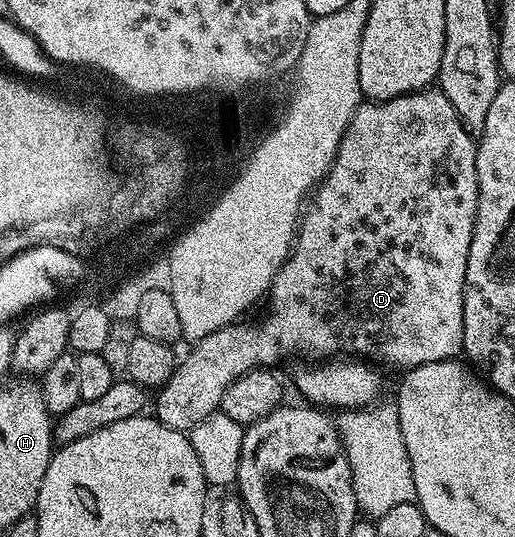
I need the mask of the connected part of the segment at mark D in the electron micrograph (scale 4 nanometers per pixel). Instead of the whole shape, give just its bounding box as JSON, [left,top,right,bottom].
[153,87,479,431]

